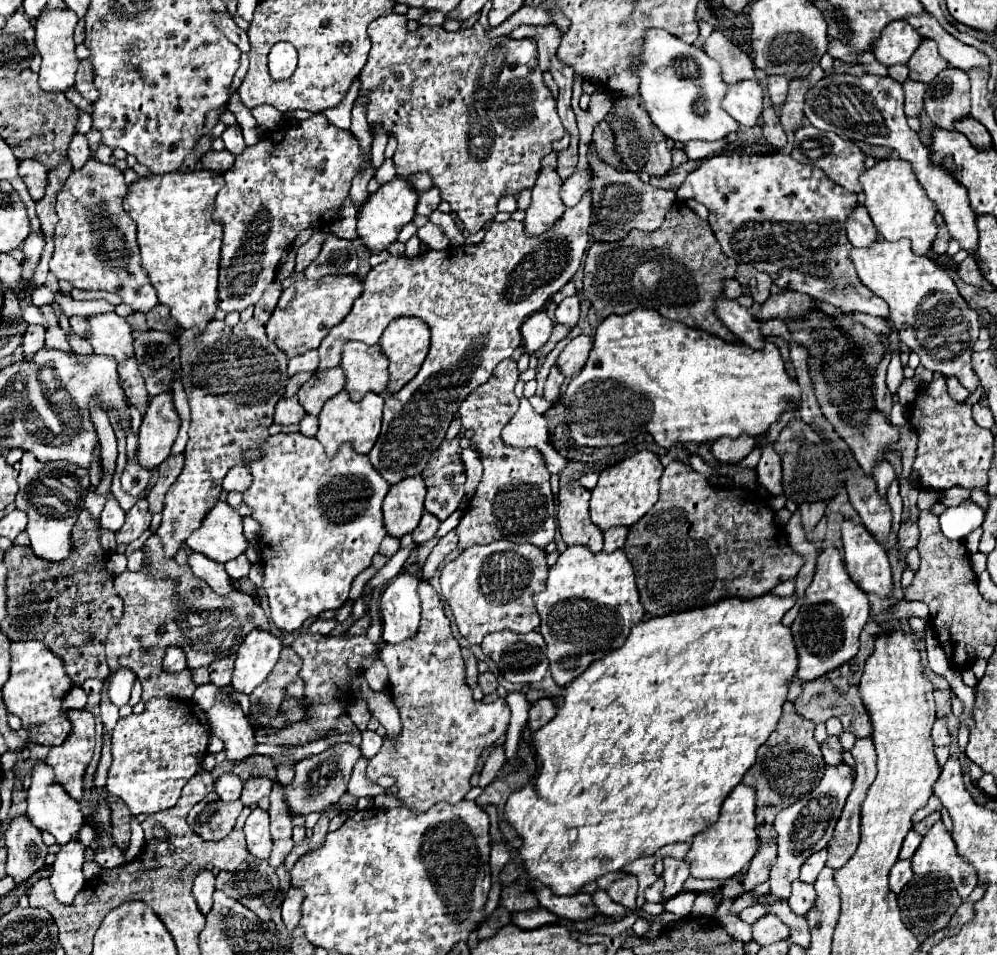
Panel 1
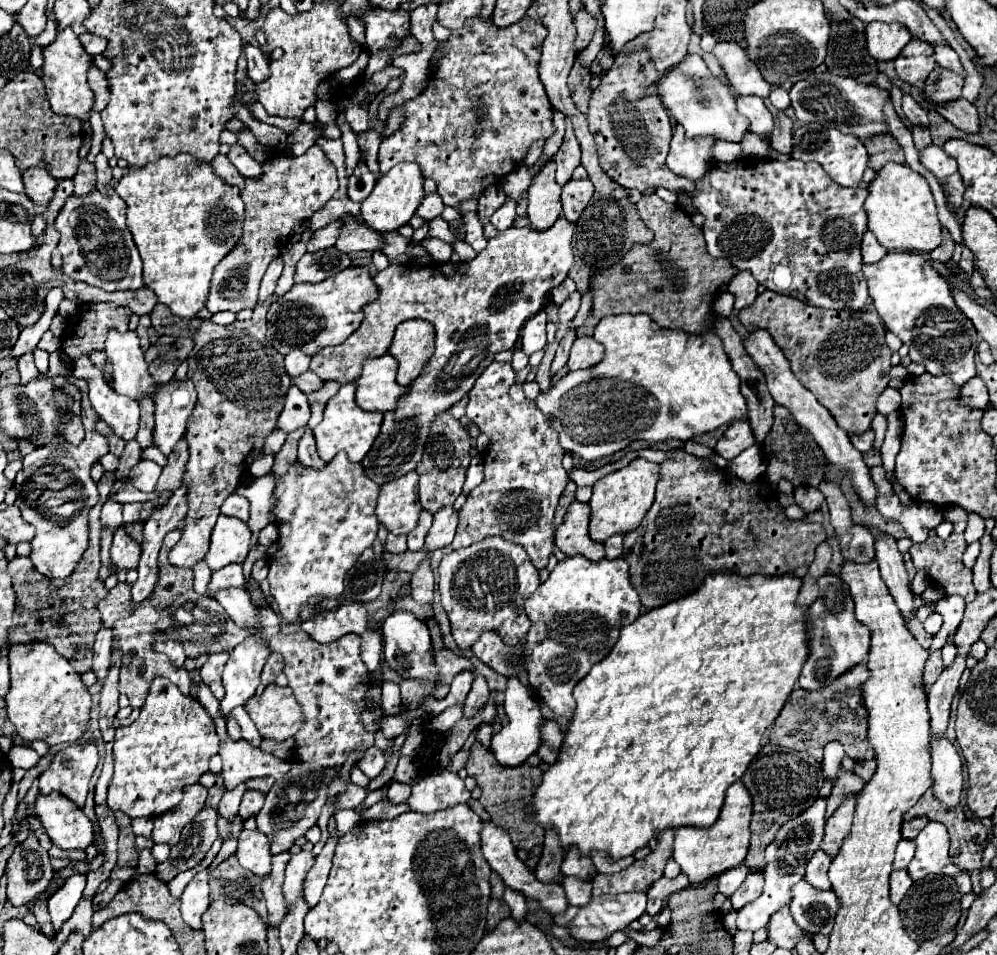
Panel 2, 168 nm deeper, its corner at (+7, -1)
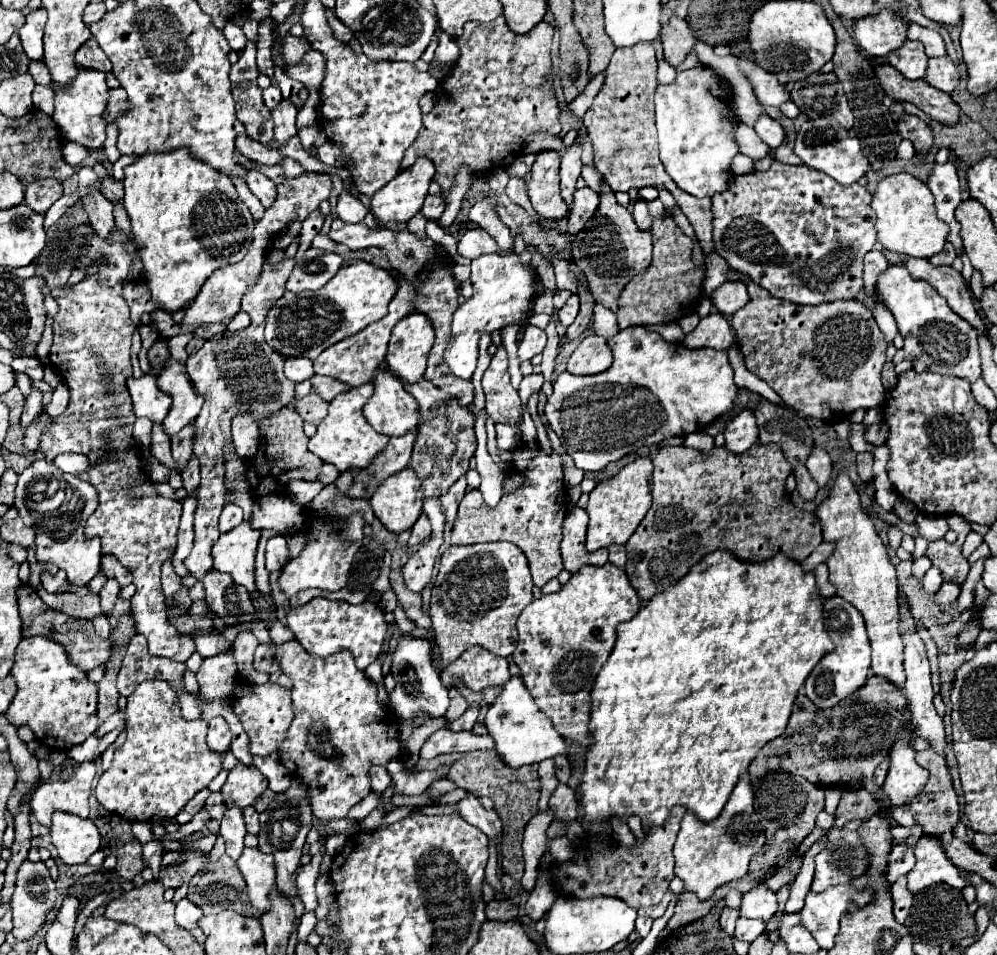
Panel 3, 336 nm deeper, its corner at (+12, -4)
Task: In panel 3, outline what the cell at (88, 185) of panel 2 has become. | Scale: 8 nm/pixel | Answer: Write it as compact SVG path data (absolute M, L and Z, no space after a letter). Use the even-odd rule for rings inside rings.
M89 189L87 197L81 197L81 205L87 211L89 223L93 225L93 229L99 231L99 235L107 237L107 233L115 223L111 213L111 201L103 197L103 193L99 193L97 189Z

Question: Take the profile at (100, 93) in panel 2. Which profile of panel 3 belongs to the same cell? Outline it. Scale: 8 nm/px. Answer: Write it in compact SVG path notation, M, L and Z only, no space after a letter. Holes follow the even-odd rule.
M121 87L109 89L109 101L107 101L107 109L103 113L103 119L107 123L111 123L117 117L117 113L123 113L123 109L127 109L127 93L123 93Z

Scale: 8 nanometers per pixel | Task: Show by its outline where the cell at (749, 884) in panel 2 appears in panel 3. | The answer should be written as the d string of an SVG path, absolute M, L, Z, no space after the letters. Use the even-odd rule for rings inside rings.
M759 883L751 891L743 893L741 907L739 907L739 915L741 917L767 921L775 913L777 913L777 897L775 897L775 893L767 885Z

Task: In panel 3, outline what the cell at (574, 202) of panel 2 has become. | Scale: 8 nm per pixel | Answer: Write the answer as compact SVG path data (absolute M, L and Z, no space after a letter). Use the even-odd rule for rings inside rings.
M585 187L585 189L577 189L573 193L573 205L571 211L567 215L567 233L577 233L583 229L583 225L591 219L591 215L595 213L599 205L599 193Z

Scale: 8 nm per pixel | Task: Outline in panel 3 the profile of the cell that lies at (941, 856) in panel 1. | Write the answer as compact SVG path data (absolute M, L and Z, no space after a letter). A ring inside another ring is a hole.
M923 835L915 845L915 867L907 873L907 887L911 893L923 891L931 883L947 883L955 889L963 889L965 881L959 877L959 869L947 859L937 837Z

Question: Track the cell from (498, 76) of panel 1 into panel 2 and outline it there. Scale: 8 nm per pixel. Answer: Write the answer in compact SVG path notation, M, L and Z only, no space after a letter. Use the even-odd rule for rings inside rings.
M468 18L460 30L452 32L448 42L438 44L436 52L444 52L444 56L432 68L426 90L400 106L406 110L406 120L392 138L382 140L380 144L378 164L382 174L400 162L418 162L424 178L432 178L438 184L442 202L448 206L462 206L462 222L466 226L464 240L476 252L484 250L488 244L476 214L476 196L488 186L500 184L500 180L524 160L534 140L550 138L556 132L552 124L552 106L538 78L538 62L546 34L546 28L486 28L484 18Z

